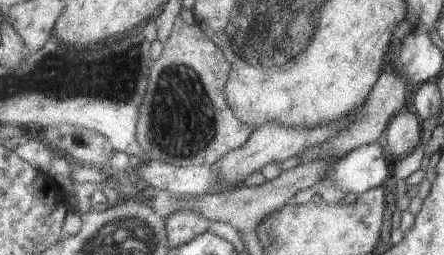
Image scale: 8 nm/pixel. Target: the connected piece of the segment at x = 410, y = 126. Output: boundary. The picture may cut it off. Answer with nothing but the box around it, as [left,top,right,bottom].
[383,109,421,156]

